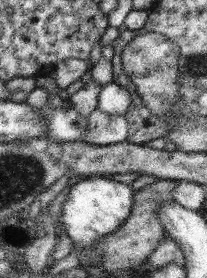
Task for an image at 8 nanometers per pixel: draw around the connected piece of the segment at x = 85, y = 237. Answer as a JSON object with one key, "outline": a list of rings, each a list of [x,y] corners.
{"outline":[[[108,178],[79,179],[71,186],[67,199],[61,205],[61,223],[74,249],[89,248],[99,238],[117,230],[129,216],[133,190],[126,184]]]}

